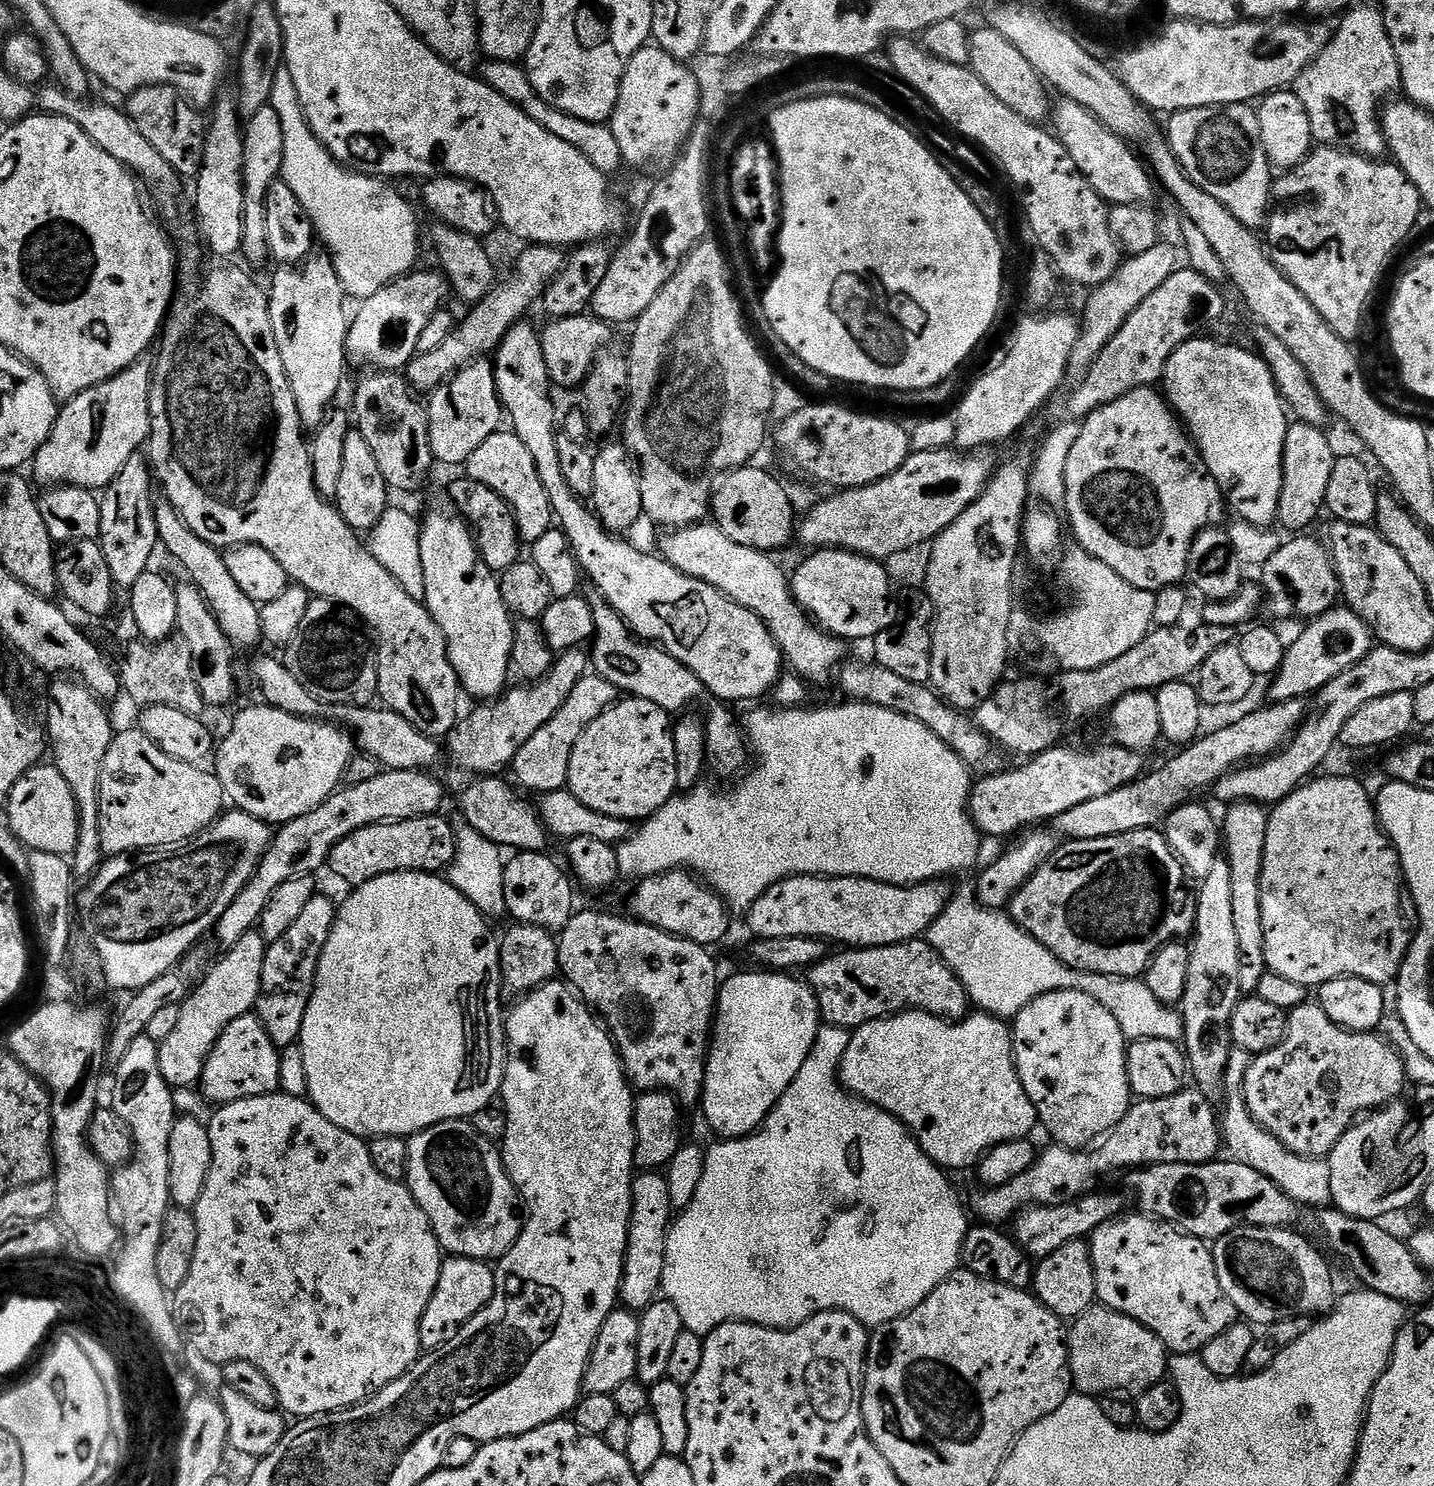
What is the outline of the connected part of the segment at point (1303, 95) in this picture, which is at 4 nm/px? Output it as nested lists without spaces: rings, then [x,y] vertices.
[[[1353,6],[1347,9],[1339,20],[1340,25],[1334,28],[1322,54],[1318,54],[1316,61],[1296,79],[1294,91],[1302,106],[1306,106],[1312,139],[1317,145],[1325,148],[1342,148],[1345,152],[1356,152],[1359,156],[1380,158],[1388,152],[1388,143],[1384,140],[1382,105],[1389,99],[1387,96],[1392,91],[1400,88],[1398,54],[1394,54],[1394,42],[1390,42],[1384,14],[1379,7]]]

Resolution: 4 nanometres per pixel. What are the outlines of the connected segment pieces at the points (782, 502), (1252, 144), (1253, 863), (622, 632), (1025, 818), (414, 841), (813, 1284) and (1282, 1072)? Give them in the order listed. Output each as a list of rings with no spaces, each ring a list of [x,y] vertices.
[[[756,466],[735,469],[719,481],[710,512],[726,538],[734,538],[734,542],[742,546],[759,548],[761,552],[772,554],[775,548],[784,548],[794,540],[792,500],[787,490],[770,473],[752,467]]]
[[[1251,103],[1221,104],[1218,108],[1191,108],[1173,112],[1167,117],[1166,135],[1168,146],[1178,158],[1178,162],[1196,185],[1206,194],[1211,194],[1234,214],[1246,227],[1260,230],[1267,225],[1270,209],[1274,204],[1272,185],[1274,169],[1268,163],[1268,155],[1262,146],[1262,126],[1258,126],[1258,114]]]
[[[1241,802],[1231,805],[1222,816],[1222,852],[1230,862],[1232,885],[1232,913],[1234,931],[1238,937],[1238,986],[1241,993],[1255,993],[1268,971],[1266,962],[1266,938],[1262,934],[1262,866],[1266,850],[1266,830],[1269,813],[1261,805]]]
[[[596,594],[590,600],[595,633],[590,641],[590,668],[595,675],[606,678],[617,693],[654,702],[662,711],[680,714],[691,709],[699,696],[705,695],[704,684],[678,658],[655,642],[641,640],[607,602]]]
[[[1107,742],[1101,748],[1064,748],[1065,746],[1057,746],[1046,750],[1042,754],[1031,757],[1021,768],[1012,768],[1007,772],[1007,770],[1001,770],[998,773],[994,773],[990,776],[986,776],[977,779],[972,785],[971,793],[968,797],[968,807],[966,809],[969,817],[974,821],[977,828],[980,829],[981,833],[985,837],[988,836],[1008,836],[1007,838],[1015,837],[1017,834],[1023,833],[1025,829],[1029,826],[1040,826],[1040,824],[1045,820],[1045,822],[1051,822],[1055,820],[1058,814],[1066,814],[1066,810],[1074,810],[1074,806],[1082,806],[1082,802],[1090,802],[1090,798],[1099,798],[1105,794],[1110,794],[1114,790],[1118,790],[1122,786],[1134,783],[1135,780],[1139,780],[1141,776],[1145,775],[1146,767],[1144,768],[1145,757],[1141,753],[1130,750],[1129,748],[1122,747],[1121,744],[1115,742]]]
[[[443,815],[419,816],[409,820],[394,820],[390,824],[371,824],[362,830],[354,830],[338,846],[334,846],[328,855],[327,871],[332,871],[340,880],[351,886],[359,886],[379,876],[395,872],[430,872],[440,874],[449,867],[455,858],[456,833],[453,825],[443,820]]]
[[[803,1071],[804,1076],[794,1078],[786,1094],[782,1094],[757,1131],[739,1140],[721,1139],[716,1142],[720,1144],[705,1151],[702,1182],[698,1182],[694,1198],[669,1227],[660,1283],[662,1296],[671,1302],[674,1310],[678,1310],[685,1329],[701,1338],[709,1336],[718,1326],[733,1322],[757,1324],[763,1328],[796,1328],[819,1312],[845,1312],[858,1318],[865,1328],[875,1330],[913,1312],[939,1284],[947,1280],[950,1273],[961,1267],[960,1251],[970,1227],[970,1216],[965,1201],[964,1204],[960,1201],[955,1186],[948,1181],[949,1173],[925,1154],[908,1127],[898,1118],[853,1096],[843,1086],[837,1092],[816,1092],[816,1082],[808,1082],[810,1074]]]
[[[1305,1002],[1291,1009],[1282,1042],[1278,1042],[1274,1050],[1252,1057],[1252,1064],[1246,1070],[1244,1094],[1254,1122],[1274,1134],[1274,1138],[1294,1154],[1309,1158],[1329,1156],[1342,1134],[1357,1120],[1405,1095],[1404,1084],[1409,1083],[1409,1078],[1404,1059],[1383,1035],[1378,1035],[1375,1031],[1351,1032],[1335,1025],[1317,1002]]]

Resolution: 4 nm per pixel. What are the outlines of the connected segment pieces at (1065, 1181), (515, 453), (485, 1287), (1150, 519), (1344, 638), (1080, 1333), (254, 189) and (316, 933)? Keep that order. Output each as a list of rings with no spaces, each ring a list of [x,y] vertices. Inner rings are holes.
[[[1192,1086],[1170,1098],[1137,1099],[1122,1122],[1113,1126],[1091,1150],[1051,1146],[1045,1152],[1043,1149],[1030,1170],[1018,1174],[1014,1182],[974,1193],[972,1204],[970,1200],[971,1215],[985,1225],[1000,1226],[1003,1220],[1011,1221],[1016,1213],[1034,1204],[1058,1206],[1076,1200],[1093,1191],[1099,1185],[1096,1183],[1111,1172],[1123,1173],[1150,1164],[1207,1164],[1222,1152],[1222,1124],[1217,1109],[1215,1112],[1212,1108],[1213,1101]]]
[[[499,430],[482,443],[466,463],[467,479],[482,482],[482,486],[490,486],[494,494],[498,494],[512,507],[516,519],[516,529],[520,531],[521,541],[530,546],[542,538],[554,527],[554,517],[550,498],[546,494],[546,486],[542,486],[542,478],[538,478],[538,466],[534,466],[534,457],[522,438],[518,438],[511,430]]]
[[[449,1255],[441,1263],[438,1286],[434,1290],[434,1298],[430,1298],[430,1306],[422,1314],[420,1323],[420,1346],[424,1350],[443,1348],[458,1334],[458,1330],[474,1314],[481,1312],[490,1302],[496,1289],[496,1273],[491,1263],[483,1260],[471,1260],[465,1256]]]
[[[1155,387],[1130,390],[1130,394],[1126,394],[1114,402],[1094,410],[1089,416],[1085,416],[1079,429],[1078,442],[1074,442],[1074,446],[1070,450],[1070,459],[1066,461],[1066,470],[1064,471],[1066,494],[1062,501],[1062,508],[1068,511],[1067,527],[1069,524],[1073,534],[1076,535],[1075,543],[1088,551],[1094,558],[1098,558],[1098,562],[1106,562],[1106,566],[1110,566],[1110,570],[1114,570],[1114,574],[1118,574],[1118,578],[1130,582],[1130,586],[1138,586],[1138,590],[1157,593],[1164,588],[1177,587],[1188,575],[1190,546],[1194,542],[1194,538],[1198,533],[1206,531],[1207,528],[1214,528],[1225,523],[1223,521],[1224,512],[1226,513],[1224,495],[1218,482],[1214,482],[1206,462],[1200,457],[1199,448],[1196,447],[1192,437],[1188,435],[1176,413],[1172,411],[1172,405]]]
[[[1337,606],[1303,625],[1304,633],[1287,645],[1282,666],[1271,677],[1268,700],[1274,704],[1315,697],[1326,682],[1338,678],[1342,670],[1350,670],[1372,647],[1374,637],[1368,623],[1347,606]]]
[[[1093,1306],[1077,1317],[1073,1324],[1068,1336],[1068,1365],[1071,1368],[1073,1389],[1079,1395],[1093,1398],[1118,1393],[1137,1396],[1150,1386],[1161,1383],[1167,1375],[1170,1364],[1167,1348],[1152,1331],[1142,1326],[1136,1319],[1103,1306]]]
[[[266,107],[258,110],[258,114],[247,117],[244,124],[244,229],[242,230],[242,256],[245,256],[252,264],[260,264],[269,255],[266,242],[266,194],[270,192],[270,186],[281,179],[282,170],[282,118],[278,118],[278,110]]]
[[[317,894],[306,902],[302,915],[290,925],[290,930],[282,938],[271,941],[262,962],[260,993],[256,999],[254,1014],[266,1026],[266,1034],[276,1043],[277,1048],[287,1050],[300,1038],[302,1018],[306,1018],[306,1006],[312,997],[312,987],[316,981],[316,967],[320,961],[320,951],[326,946],[326,938],[336,921],[337,901]]]

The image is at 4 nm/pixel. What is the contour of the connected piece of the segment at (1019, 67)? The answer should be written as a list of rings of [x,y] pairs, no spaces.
[[[981,26],[977,32],[975,29],[969,35],[968,41],[972,73],[984,83],[986,90],[990,90],[990,94],[994,94],[998,102],[1010,106],[1014,114],[1026,118],[1032,124],[1043,125],[1050,116],[1050,100],[1048,104],[1050,92],[1038,70],[1034,70],[1034,66],[1026,62],[1022,53],[1011,42],[1006,42],[1002,34],[998,34],[998,30]]]

